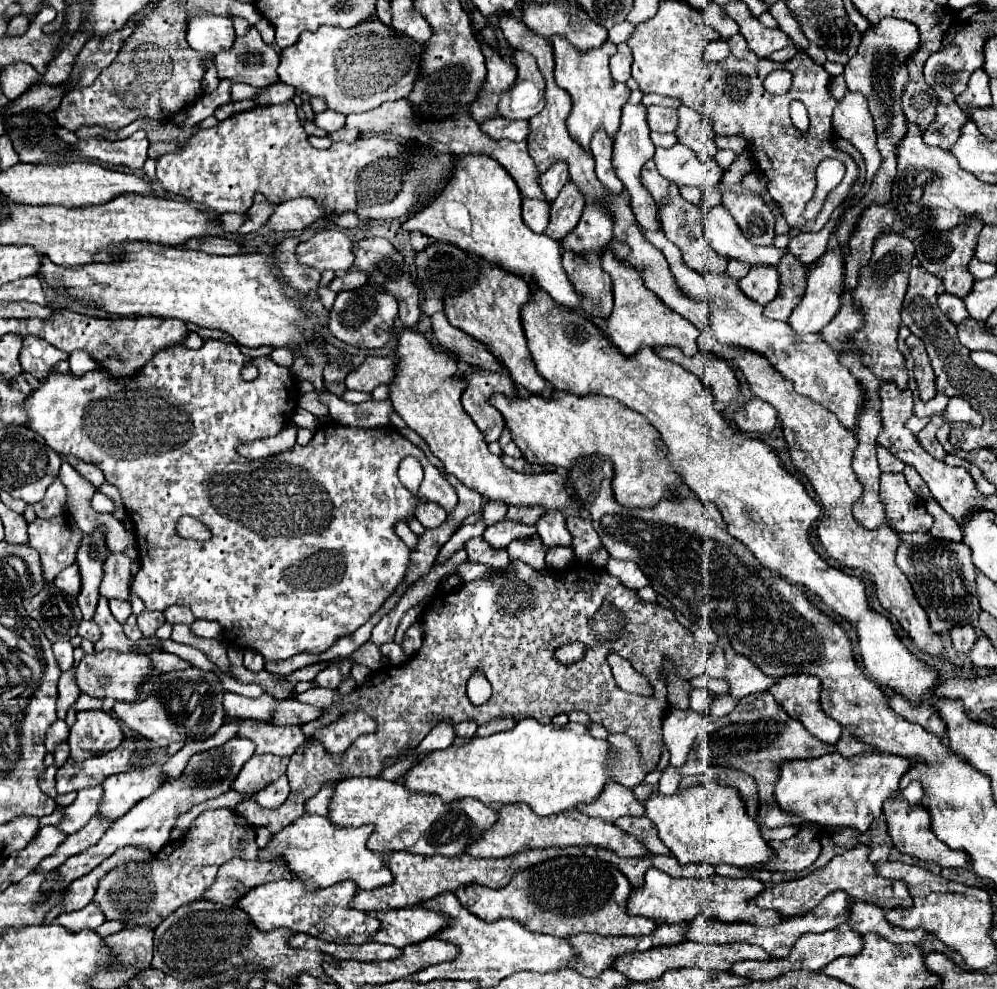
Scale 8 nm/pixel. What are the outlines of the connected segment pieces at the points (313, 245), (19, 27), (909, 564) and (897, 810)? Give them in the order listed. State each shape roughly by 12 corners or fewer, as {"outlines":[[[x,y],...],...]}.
{"outlines":[[[319,231],[297,245],[297,261],[317,271],[345,273],[351,239]],[[17,15],[7,25],[7,37],[25,35],[29,19]],[[899,533],[907,575],[935,633],[981,613],[965,543]],[[883,803],[889,837],[903,855],[957,869],[965,851],[931,835],[925,807]]]}

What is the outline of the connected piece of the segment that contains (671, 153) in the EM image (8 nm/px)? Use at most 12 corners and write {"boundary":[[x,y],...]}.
{"boundary":[[681,143],[655,147],[667,181],[711,189],[723,177],[715,159],[701,163]]}

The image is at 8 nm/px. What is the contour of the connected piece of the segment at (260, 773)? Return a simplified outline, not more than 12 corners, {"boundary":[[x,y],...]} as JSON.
{"boundary":[[253,755],[231,789],[259,791],[285,775],[289,759]]}

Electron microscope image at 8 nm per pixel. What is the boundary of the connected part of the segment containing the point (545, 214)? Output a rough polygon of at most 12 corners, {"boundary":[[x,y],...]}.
{"boundary":[[523,199],[521,215],[531,231],[543,233],[549,203]]}

